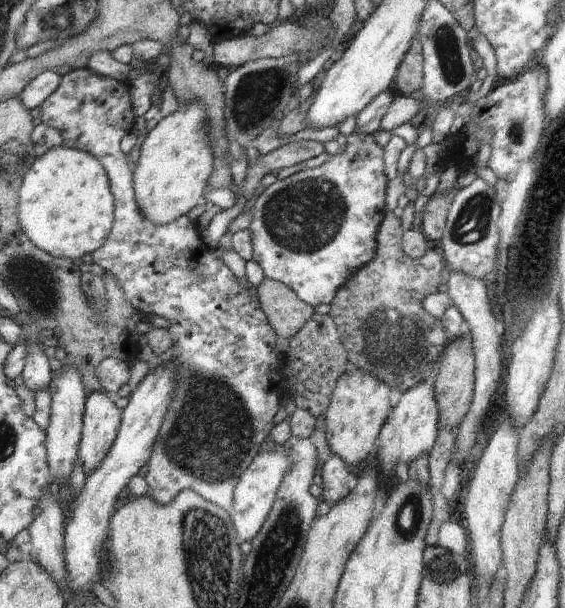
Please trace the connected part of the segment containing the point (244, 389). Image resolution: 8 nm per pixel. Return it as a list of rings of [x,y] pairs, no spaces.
[[[88,66],[78,69],[65,69],[62,72],[59,86],[49,95],[49,98],[45,99],[45,102],[41,103],[38,121],[55,128],[55,130],[58,130],[61,133],[63,147],[79,149],[80,151],[85,151],[90,155],[93,155],[106,170],[110,191],[112,192],[115,201],[114,221],[111,232],[109,232],[103,246],[100,246],[95,252],[92,252],[93,263],[99,264],[99,266],[105,270],[105,274],[113,275],[117,279],[125,296],[137,311],[143,313],[145,317],[148,315],[163,316],[163,318],[167,318],[167,320],[171,322],[171,327],[167,328],[167,330],[172,336],[172,341],[177,345],[176,348],[178,348],[176,352],[177,356],[175,356],[176,360],[174,361],[174,369],[176,370],[176,389],[173,402],[171,402],[169,410],[165,413],[163,424],[159,429],[157,440],[153,445],[150,459],[147,463],[147,474],[144,477],[148,484],[147,496],[151,497],[154,501],[157,501],[159,505],[168,505],[183,489],[193,489],[197,494],[200,494],[203,498],[210,500],[212,503],[217,503],[220,507],[223,507],[223,510],[226,510],[229,513],[233,508],[234,488],[236,487],[239,477],[247,470],[251,461],[261,452],[261,444],[263,444],[264,440],[275,426],[273,417],[279,410],[279,396],[283,394],[283,390],[285,390],[285,386],[287,386],[287,379],[281,378],[281,360],[284,356],[279,355],[275,350],[277,334],[269,324],[265,313],[261,310],[258,290],[253,286],[250,289],[244,289],[239,285],[233,272],[221,261],[221,259],[216,258],[210,248],[205,246],[205,243],[200,237],[200,227],[196,222],[190,222],[187,215],[185,215],[170,222],[168,225],[157,226],[152,222],[149,222],[149,219],[146,219],[140,213],[133,190],[134,172],[129,169],[127,160],[125,159],[126,154],[124,154],[119,147],[121,140],[123,140],[123,136],[128,132],[131,132],[131,130],[134,130],[133,125],[135,124],[136,116],[134,114],[129,92],[130,86],[128,81],[100,75],[95,71],[92,71]]]

